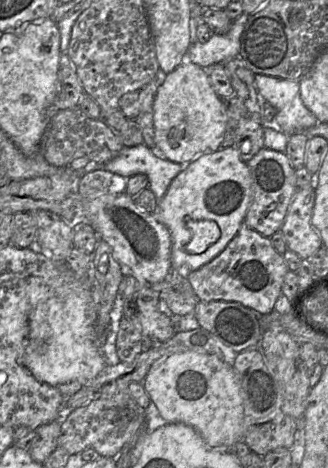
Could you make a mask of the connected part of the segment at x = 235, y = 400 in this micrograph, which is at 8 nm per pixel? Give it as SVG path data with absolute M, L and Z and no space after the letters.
M196 351L163 356L153 363L142 384L167 423L192 427L207 447L229 447L243 440L244 408L239 379L233 365L218 356Z

